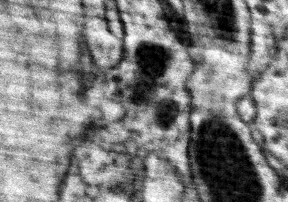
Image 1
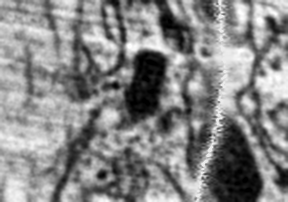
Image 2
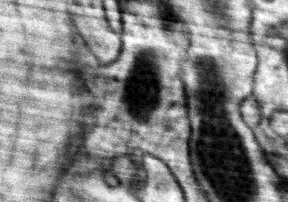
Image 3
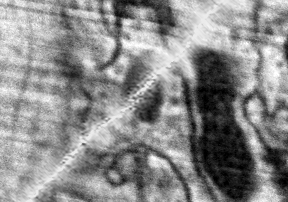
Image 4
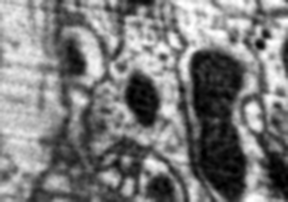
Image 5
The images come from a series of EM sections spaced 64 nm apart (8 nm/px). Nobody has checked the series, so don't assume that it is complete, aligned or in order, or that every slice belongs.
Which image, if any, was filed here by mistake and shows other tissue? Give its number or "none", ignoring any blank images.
none

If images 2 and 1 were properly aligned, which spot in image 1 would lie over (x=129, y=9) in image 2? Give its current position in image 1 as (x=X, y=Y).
(x=129, y=3)

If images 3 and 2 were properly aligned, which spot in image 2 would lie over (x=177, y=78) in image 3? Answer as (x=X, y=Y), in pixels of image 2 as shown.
(x=177, y=84)

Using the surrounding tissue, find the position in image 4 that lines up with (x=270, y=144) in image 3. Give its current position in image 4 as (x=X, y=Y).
(x=273, y=141)

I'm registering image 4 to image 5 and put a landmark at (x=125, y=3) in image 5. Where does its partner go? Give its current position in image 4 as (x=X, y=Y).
(x=122, y=6)

